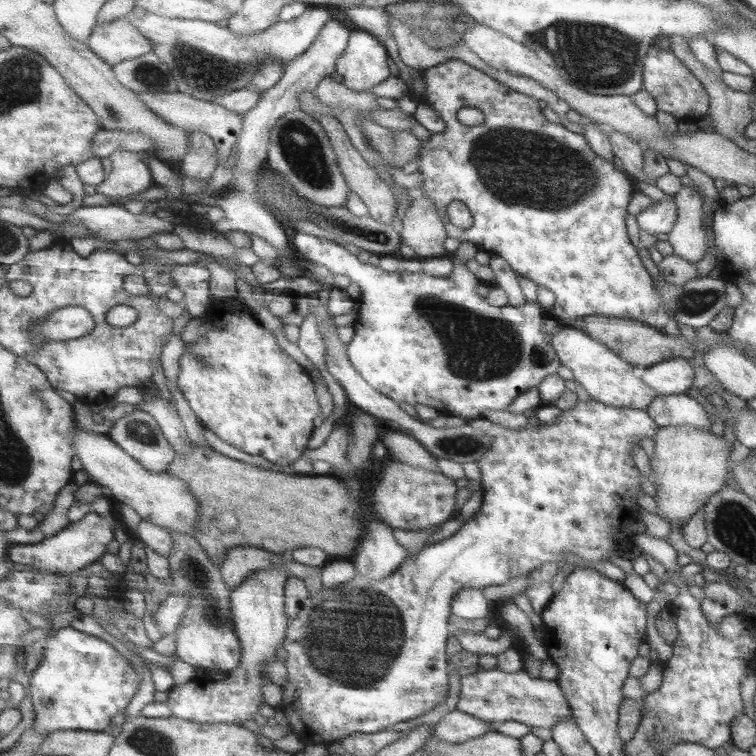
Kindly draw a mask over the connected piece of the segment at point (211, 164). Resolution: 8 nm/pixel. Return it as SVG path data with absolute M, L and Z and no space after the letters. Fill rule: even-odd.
M203 131L190 132L189 140L193 140L185 160L178 165L185 177L208 182L211 174L217 170L217 143L215 139Z

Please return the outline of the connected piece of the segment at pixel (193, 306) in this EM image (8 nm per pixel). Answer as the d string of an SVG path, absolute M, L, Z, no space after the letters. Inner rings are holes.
M191 263L176 266L172 271L173 281L176 281L177 289L184 293L187 311L193 317L205 317L212 306L210 290L213 287L213 276L208 269Z

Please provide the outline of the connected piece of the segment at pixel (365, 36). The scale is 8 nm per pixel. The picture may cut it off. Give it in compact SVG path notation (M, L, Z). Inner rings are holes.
M356 29L351 33L345 52L339 57L336 72L343 77L347 87L366 92L391 76L389 52L379 37Z

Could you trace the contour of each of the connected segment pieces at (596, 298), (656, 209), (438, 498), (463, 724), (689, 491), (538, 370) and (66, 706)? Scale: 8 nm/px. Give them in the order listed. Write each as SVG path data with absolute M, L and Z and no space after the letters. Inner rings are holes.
M451 59L446 63L437 64L437 66L433 66L433 68L428 68L427 71L424 71L423 76L426 81L426 90L421 96L425 98L427 105L436 111L438 116L446 122L446 128L440 133L431 134L429 141L423 141L421 156L419 156L421 161L418 172L422 174L422 192L427 198L431 198L431 200L435 202L435 207L445 224L448 236L450 238L457 238L457 240L461 240L462 242L473 243L480 250L505 258L505 261L511 265L511 268L513 268L518 275L524 275L537 286L549 289L555 296L553 314L555 314L558 325L571 326L578 318L597 314L638 320L642 323L647 323L647 325L667 335L677 335L677 333L680 333L678 329L679 325L673 320L673 316L669 316L669 314L663 310L658 295L653 289L654 282L643 265L641 265L637 248L631 245L627 235L624 219L626 216L627 203L631 195L635 192L635 182L629 174L614 166L612 160L605 160L605 158L597 156L597 154L593 152L592 146L588 144L588 141L585 140L583 135L571 132L563 127L563 125L549 122L547 118L543 118L541 112L539 112L539 108L537 108L537 99L527 96L527 94L521 94L521 92L511 90L511 88L505 86L500 80L497 80L495 77L479 68L475 68L475 66L464 60ZM465 106L480 109L485 116L485 121L477 126L461 124L459 118L457 118L457 112L459 112L461 108L465 108ZM455 200L461 200L469 206L475 218L475 223L472 228L463 230L463 228L458 228L455 224L451 223L448 207L449 204Z
M672 197L663 201L652 201L648 208L639 212L636 217L640 231L657 235L658 232L668 234L676 220L676 206Z
M399 459L387 460L386 463L374 488L374 505L382 521L387 522L391 528L427 530L457 516L460 489L454 478L401 462Z
M456 709L435 726L435 736L445 743L464 744L491 732L483 720Z
M683 426L658 427L654 436L653 454L649 457L655 475L654 501L659 517L670 526L687 522L707 500L725 486L724 476L729 468L731 446L723 437L710 430Z
M295 231L293 245L302 260L327 267L333 275L345 275L359 285L360 309L353 323L354 335L347 347L348 356L371 386L397 402L407 402L414 407L425 404L445 415L479 419L485 410L507 410L518 396L539 386L545 376L557 372L560 366L555 350L545 344L545 338L541 336L543 310L537 302L503 307L489 304L479 292L481 280L467 268L467 264L460 264L456 256L452 256L456 270L447 278L422 272L390 274L382 270L375 259L365 264L345 246L300 231Z
M62 627L55 633L49 633L49 639L44 641L44 657L39 662L38 666L32 673L30 677L30 687L28 688L28 694L30 695L32 706L34 707L35 720L33 728L37 733L50 735L58 731L109 731L111 720L113 716L117 716L119 712L127 710L129 704L135 699L136 694L140 692L143 686L143 680L139 676L139 672L133 668L131 660L127 658L121 651L114 645L101 640L97 636L92 636L86 634L85 632L80 632L71 627Z

